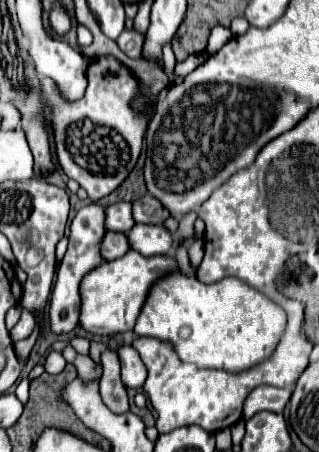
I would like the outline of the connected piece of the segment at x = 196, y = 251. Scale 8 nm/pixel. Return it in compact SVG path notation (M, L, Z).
M198 239L198 241L194 241L194 243L190 245L188 253L190 253L190 263L192 263L192 267L196 269L196 267L200 265L200 259L202 259L202 255L204 255L204 247L202 247L202 241L200 241L200 239Z

